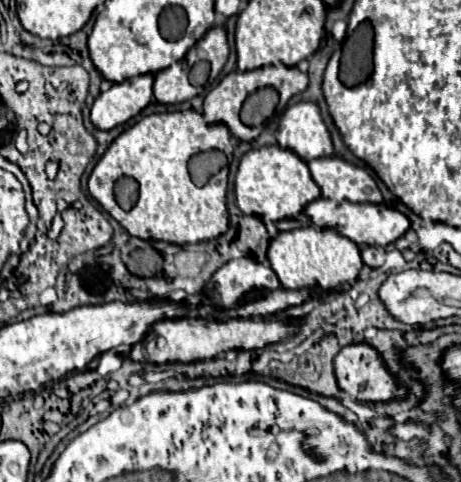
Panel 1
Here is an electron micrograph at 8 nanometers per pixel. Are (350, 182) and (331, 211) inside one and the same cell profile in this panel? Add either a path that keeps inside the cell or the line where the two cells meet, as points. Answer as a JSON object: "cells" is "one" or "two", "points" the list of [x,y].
{"cells":"two","points":[[321,197],[336,200],[337,202],[343,202],[343,200],[348,200],[349,202],[354,203],[384,203]]}

